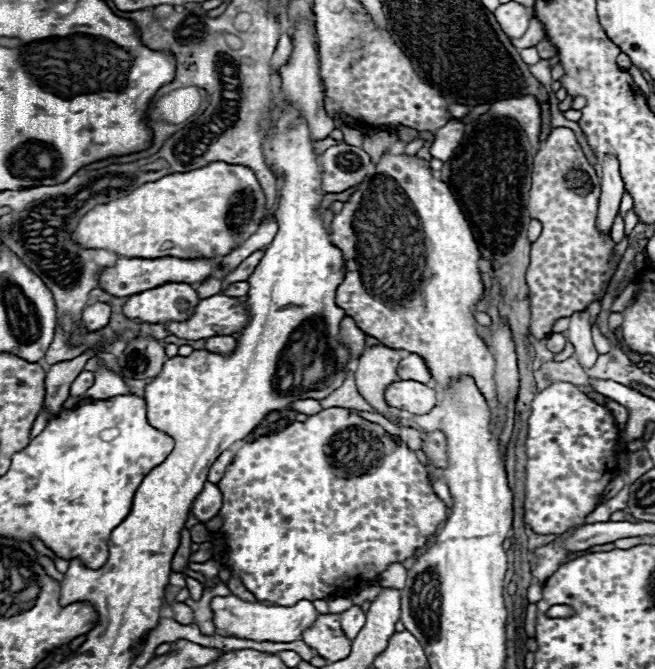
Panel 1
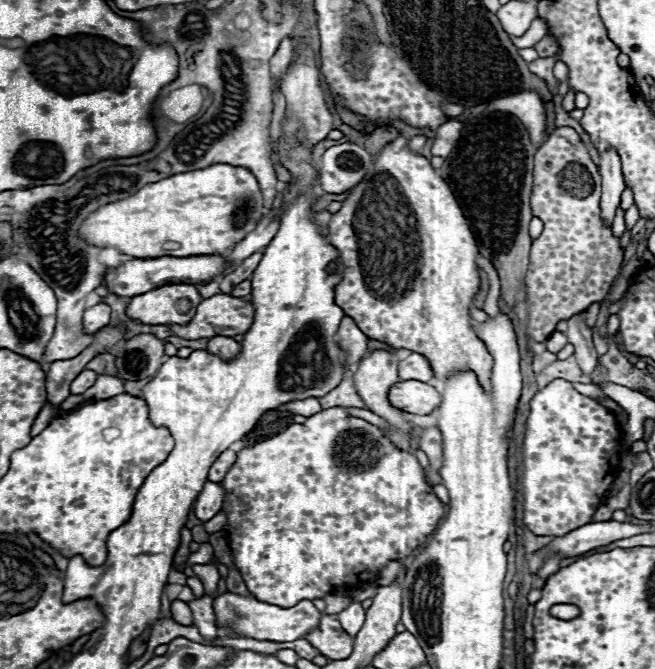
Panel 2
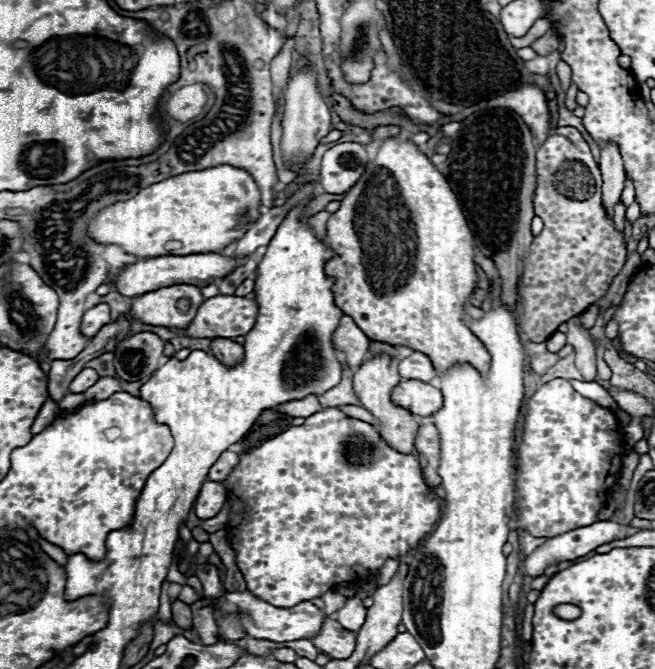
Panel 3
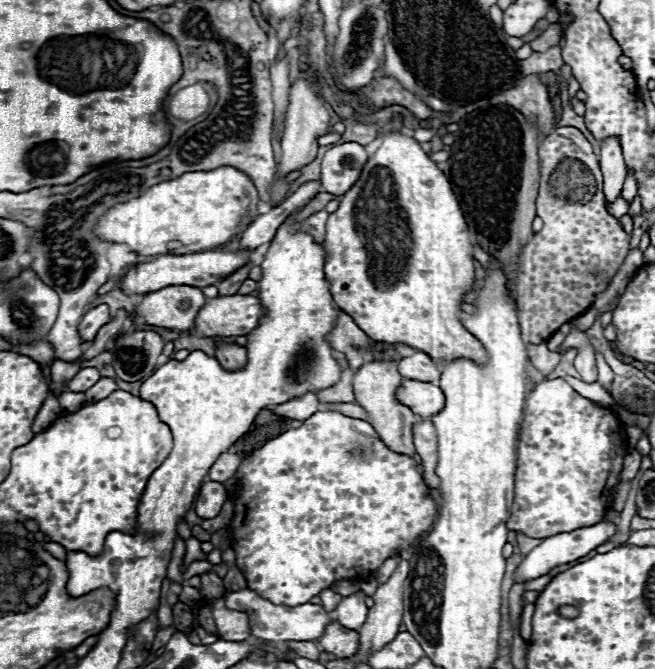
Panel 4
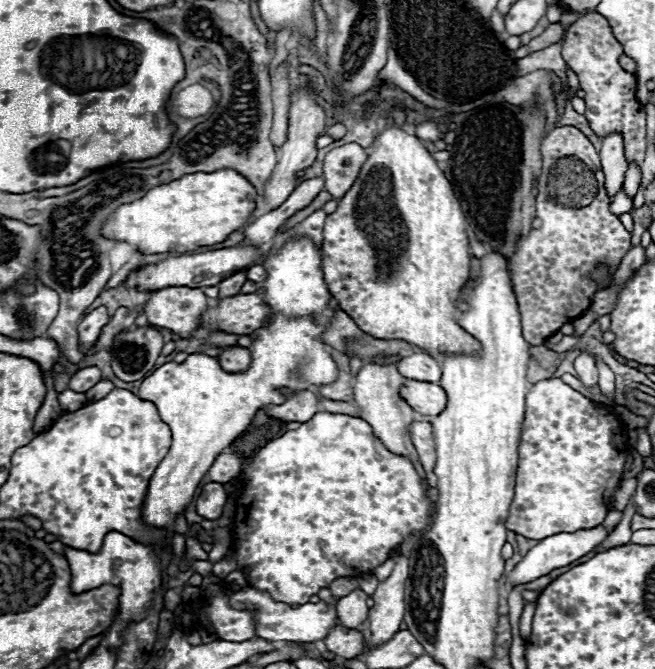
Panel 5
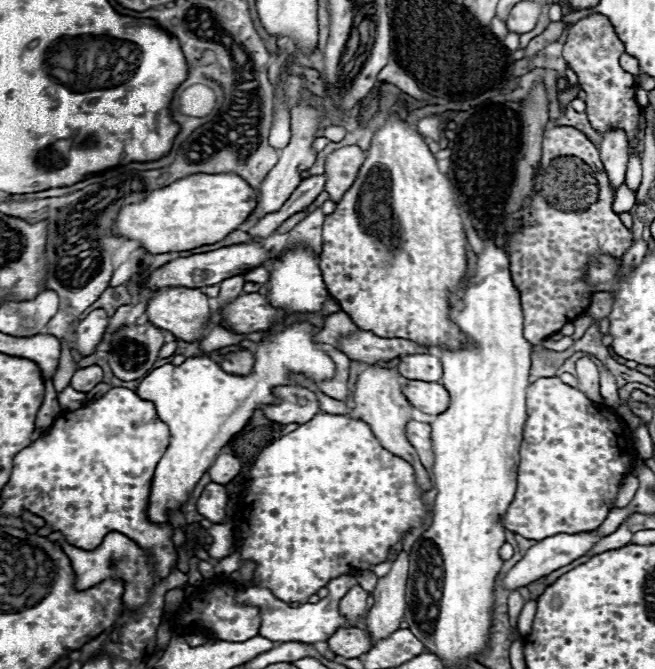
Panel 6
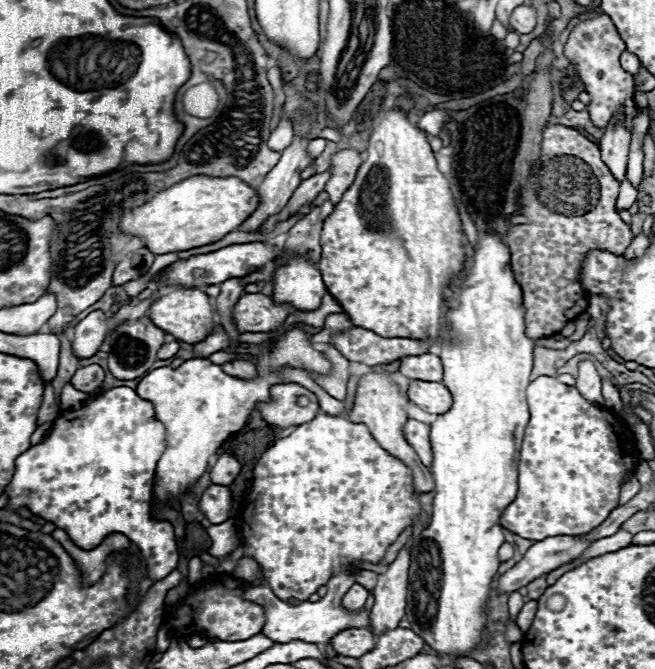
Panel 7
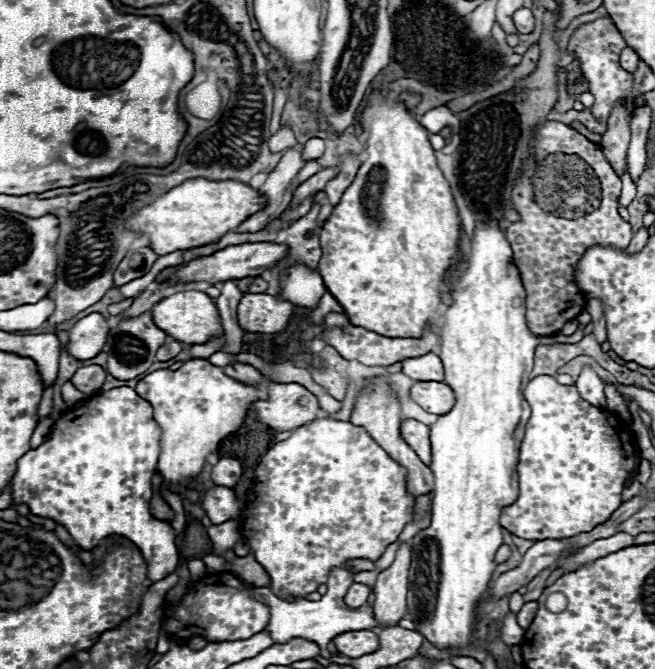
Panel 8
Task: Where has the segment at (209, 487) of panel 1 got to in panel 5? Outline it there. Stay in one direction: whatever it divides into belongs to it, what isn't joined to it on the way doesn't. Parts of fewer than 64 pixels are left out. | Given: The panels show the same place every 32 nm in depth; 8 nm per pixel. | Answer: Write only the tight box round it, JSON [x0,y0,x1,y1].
[196,482,226,520]

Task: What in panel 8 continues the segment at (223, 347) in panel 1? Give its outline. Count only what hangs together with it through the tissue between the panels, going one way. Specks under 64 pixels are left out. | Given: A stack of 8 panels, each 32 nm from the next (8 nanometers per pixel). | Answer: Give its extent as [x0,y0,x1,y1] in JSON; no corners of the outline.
[224,362,262,384]

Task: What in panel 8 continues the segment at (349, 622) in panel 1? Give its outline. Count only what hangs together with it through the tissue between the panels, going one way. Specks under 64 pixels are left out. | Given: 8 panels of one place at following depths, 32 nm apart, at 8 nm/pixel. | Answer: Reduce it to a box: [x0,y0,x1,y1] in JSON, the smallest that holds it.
[344,584,372,608]

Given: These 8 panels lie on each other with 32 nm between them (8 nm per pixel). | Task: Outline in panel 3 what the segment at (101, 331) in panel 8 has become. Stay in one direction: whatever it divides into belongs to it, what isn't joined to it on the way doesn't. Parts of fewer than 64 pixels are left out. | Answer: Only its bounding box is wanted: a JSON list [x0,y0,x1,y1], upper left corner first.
[82,304,110,338]

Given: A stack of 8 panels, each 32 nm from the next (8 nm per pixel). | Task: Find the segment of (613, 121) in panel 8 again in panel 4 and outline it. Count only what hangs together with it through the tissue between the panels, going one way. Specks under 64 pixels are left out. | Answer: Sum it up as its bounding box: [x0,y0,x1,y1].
[600,138,626,206]

